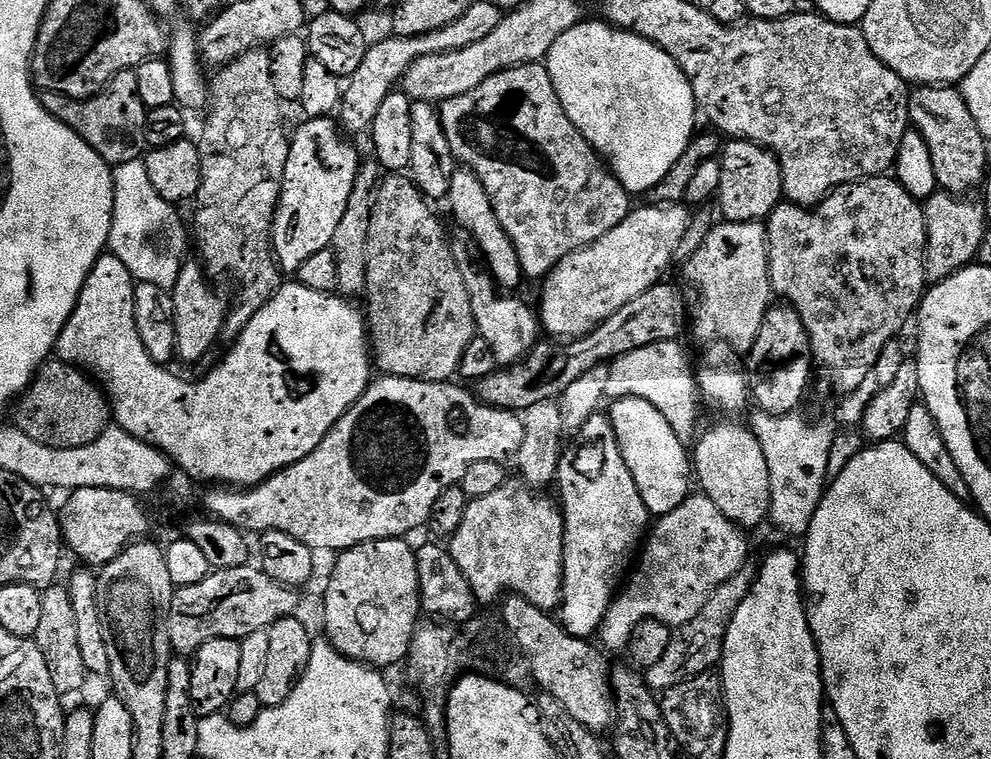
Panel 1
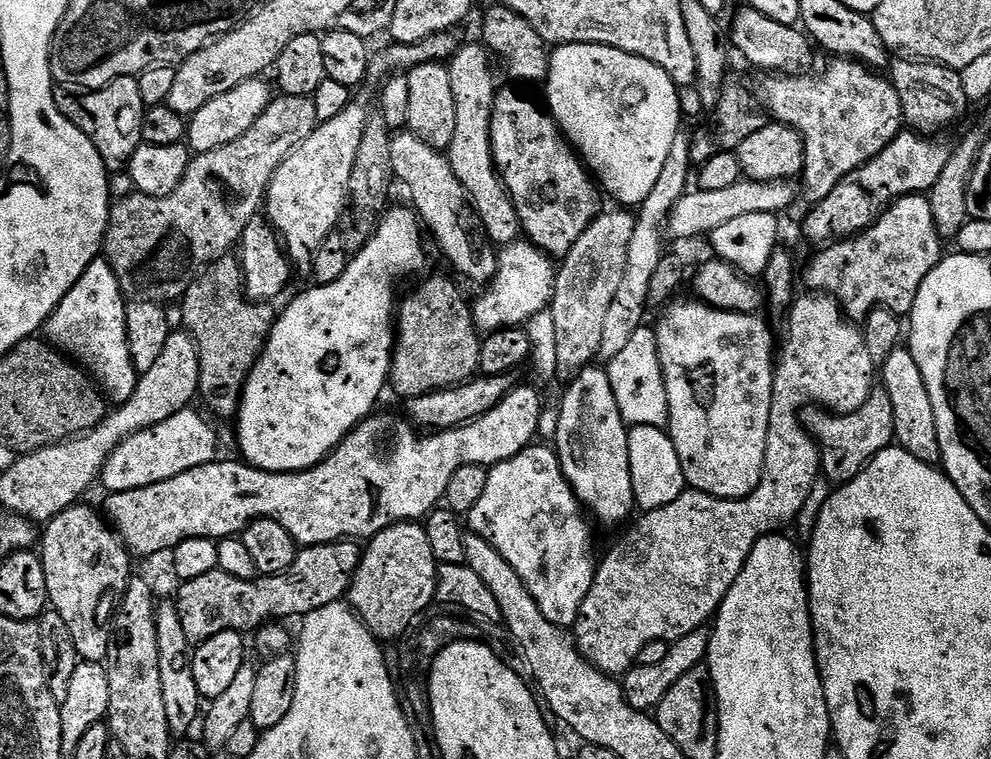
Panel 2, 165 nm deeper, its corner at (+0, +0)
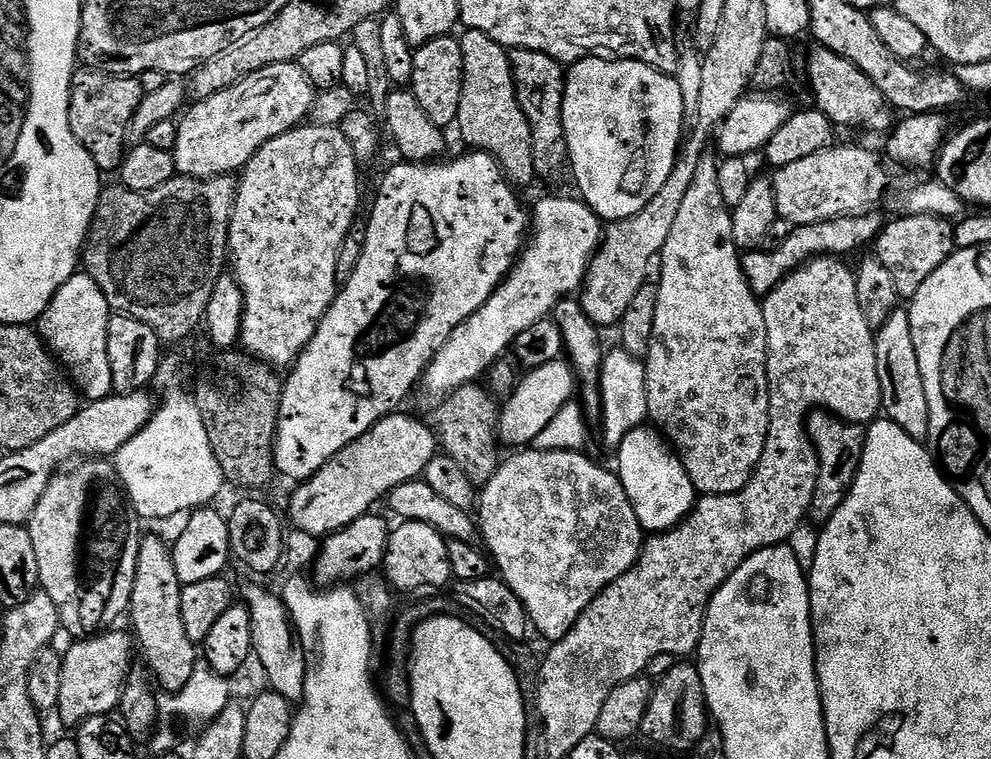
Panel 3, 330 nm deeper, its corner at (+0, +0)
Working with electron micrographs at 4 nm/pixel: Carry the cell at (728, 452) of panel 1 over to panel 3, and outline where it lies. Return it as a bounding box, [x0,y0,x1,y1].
[646,154,768,496]

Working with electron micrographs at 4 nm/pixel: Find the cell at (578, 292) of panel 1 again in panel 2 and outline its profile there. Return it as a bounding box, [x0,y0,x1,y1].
[667,178,798,240]

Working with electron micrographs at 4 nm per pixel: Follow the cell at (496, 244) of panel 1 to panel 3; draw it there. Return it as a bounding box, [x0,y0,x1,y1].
[455,31,537,190]

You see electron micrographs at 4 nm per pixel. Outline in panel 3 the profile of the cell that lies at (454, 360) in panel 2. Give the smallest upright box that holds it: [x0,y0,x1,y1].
[430,383,502,486]

